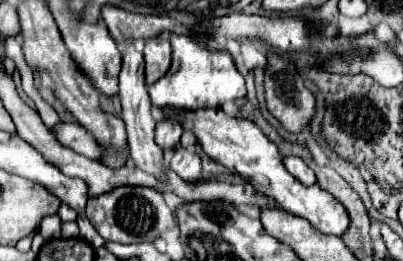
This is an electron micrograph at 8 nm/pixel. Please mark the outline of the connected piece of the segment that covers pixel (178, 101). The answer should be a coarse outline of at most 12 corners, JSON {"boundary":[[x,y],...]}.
{"boundary":[[169,33],[173,63],[153,109],[221,107],[245,79],[205,33]]}

